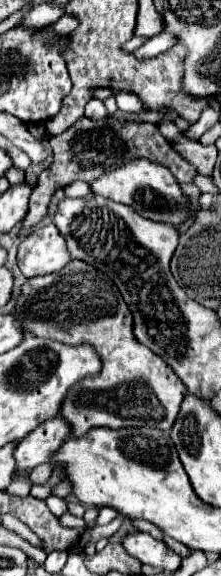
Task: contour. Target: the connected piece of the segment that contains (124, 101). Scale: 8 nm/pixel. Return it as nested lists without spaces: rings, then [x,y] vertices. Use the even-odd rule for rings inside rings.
[[[122,91],[115,96],[117,106],[125,112],[143,111],[141,100],[133,93]]]

